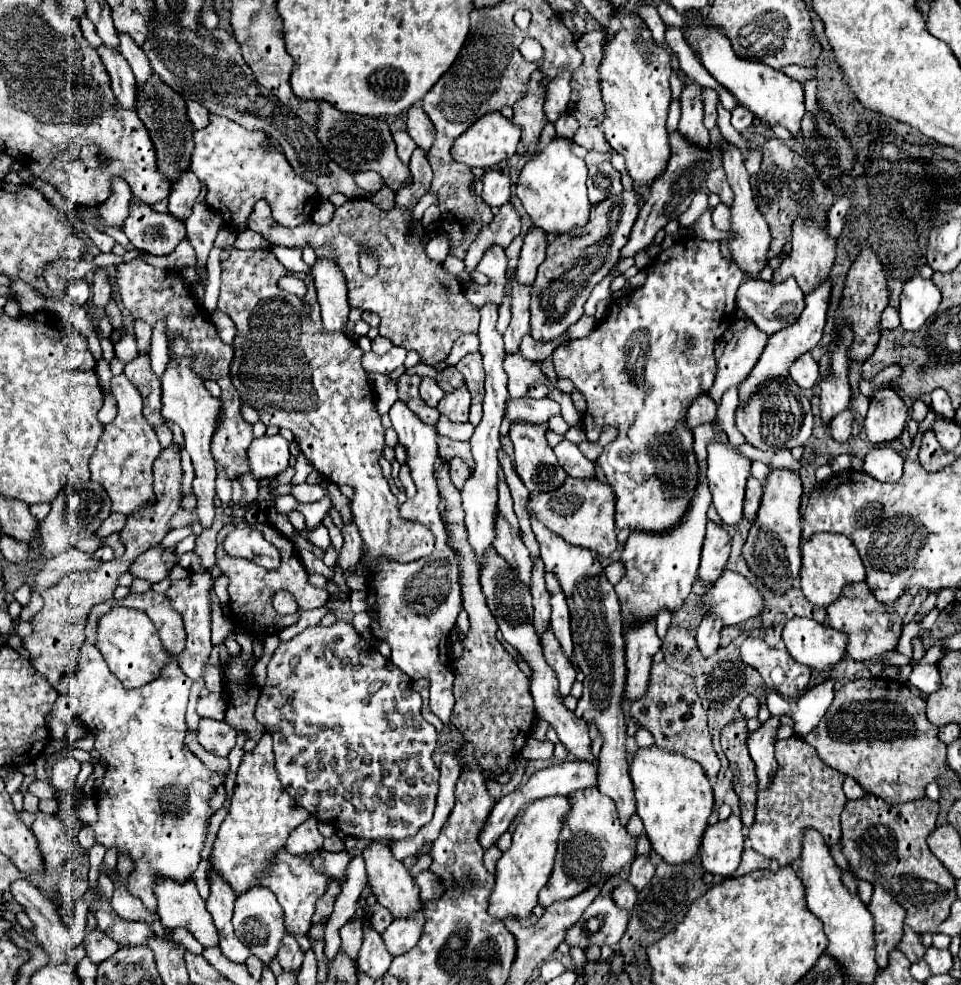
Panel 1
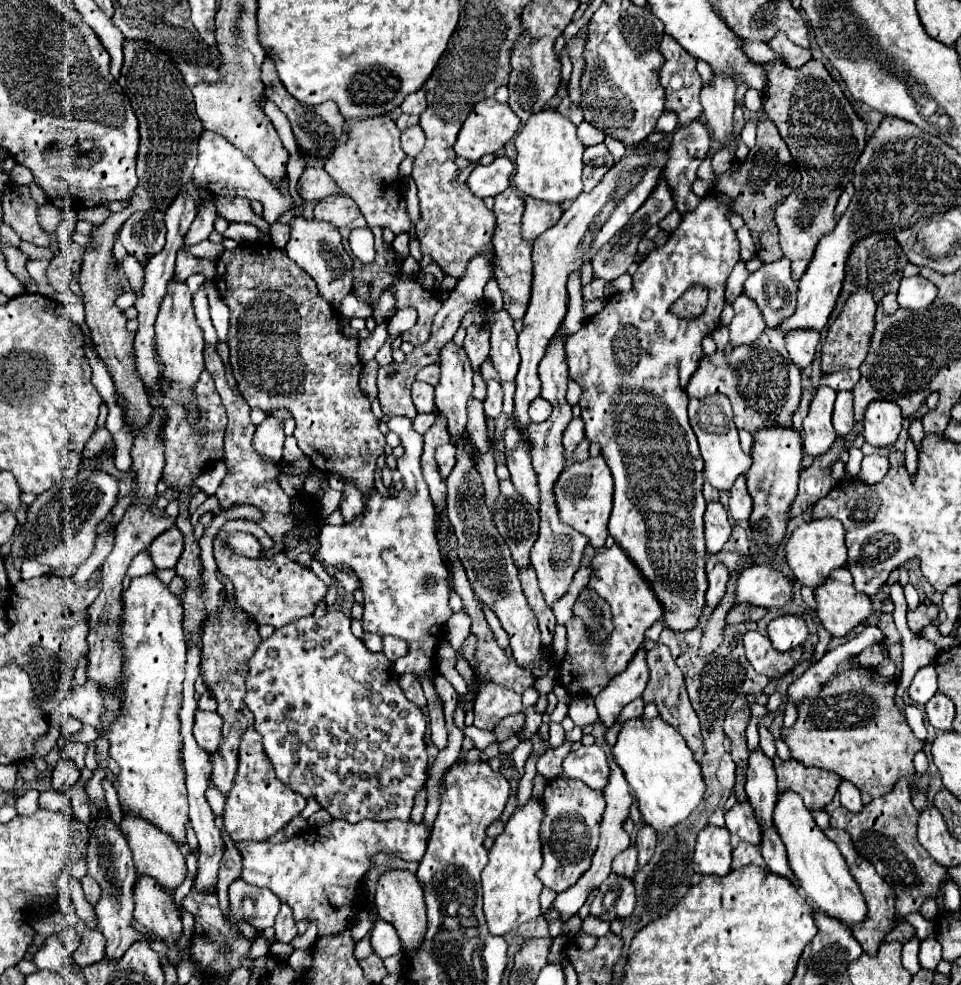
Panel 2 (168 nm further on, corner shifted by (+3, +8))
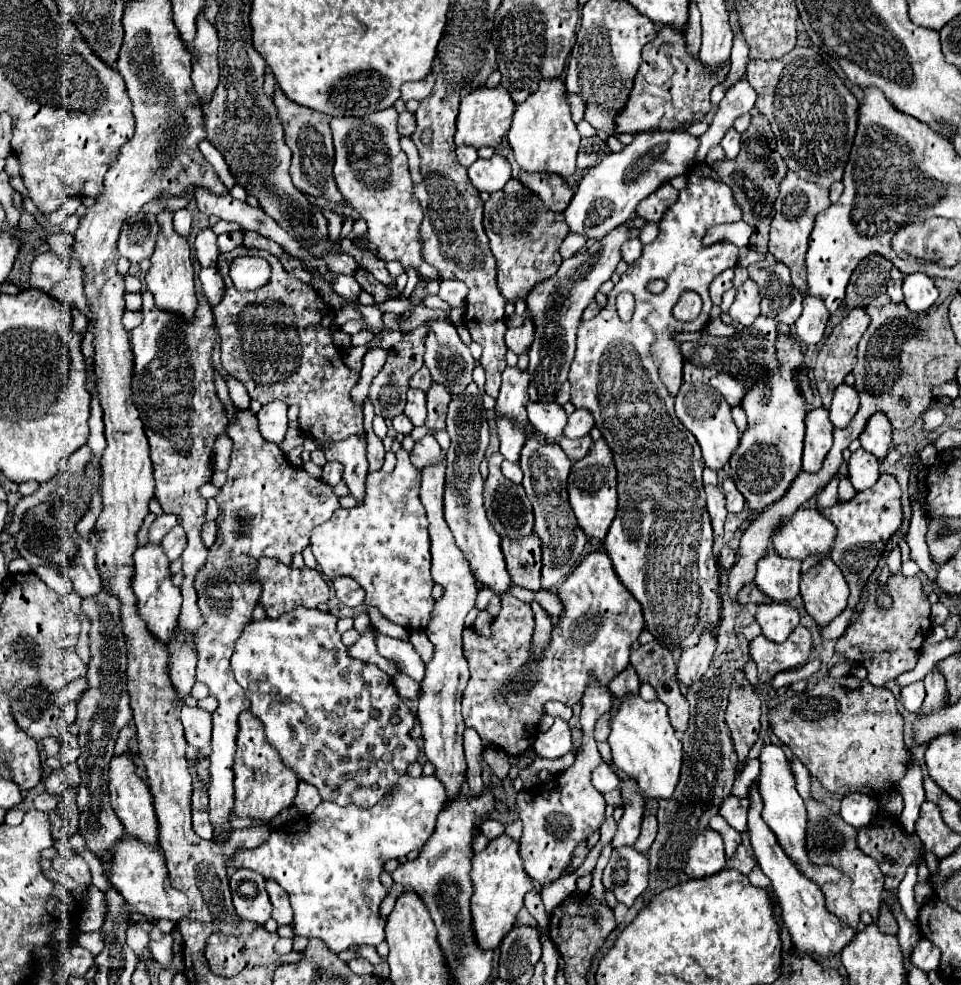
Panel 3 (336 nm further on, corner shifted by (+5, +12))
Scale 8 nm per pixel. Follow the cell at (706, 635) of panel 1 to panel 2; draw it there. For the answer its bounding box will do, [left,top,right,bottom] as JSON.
[706,563,728,611]

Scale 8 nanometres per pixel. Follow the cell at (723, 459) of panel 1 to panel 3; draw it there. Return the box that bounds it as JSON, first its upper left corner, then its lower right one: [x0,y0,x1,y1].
[674,383,740,471]

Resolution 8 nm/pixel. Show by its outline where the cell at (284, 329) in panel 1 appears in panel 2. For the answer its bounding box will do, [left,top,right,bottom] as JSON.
[216,245,386,503]

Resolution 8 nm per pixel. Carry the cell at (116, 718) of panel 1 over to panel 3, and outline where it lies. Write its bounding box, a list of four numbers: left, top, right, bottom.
[132,545,182,641]

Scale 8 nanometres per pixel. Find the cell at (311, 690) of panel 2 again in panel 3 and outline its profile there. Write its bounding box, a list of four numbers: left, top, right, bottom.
[232,607,418,807]

